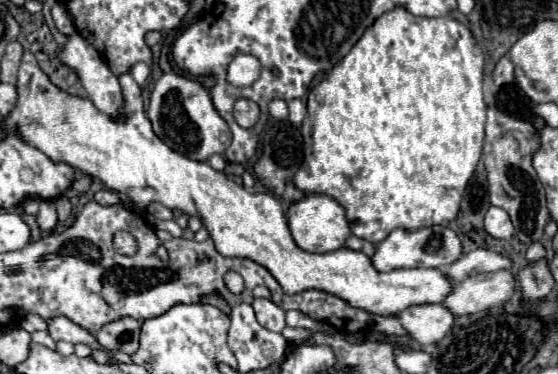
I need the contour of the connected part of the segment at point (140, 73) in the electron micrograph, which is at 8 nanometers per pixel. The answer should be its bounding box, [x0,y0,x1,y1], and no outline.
[131,62,149,86]

